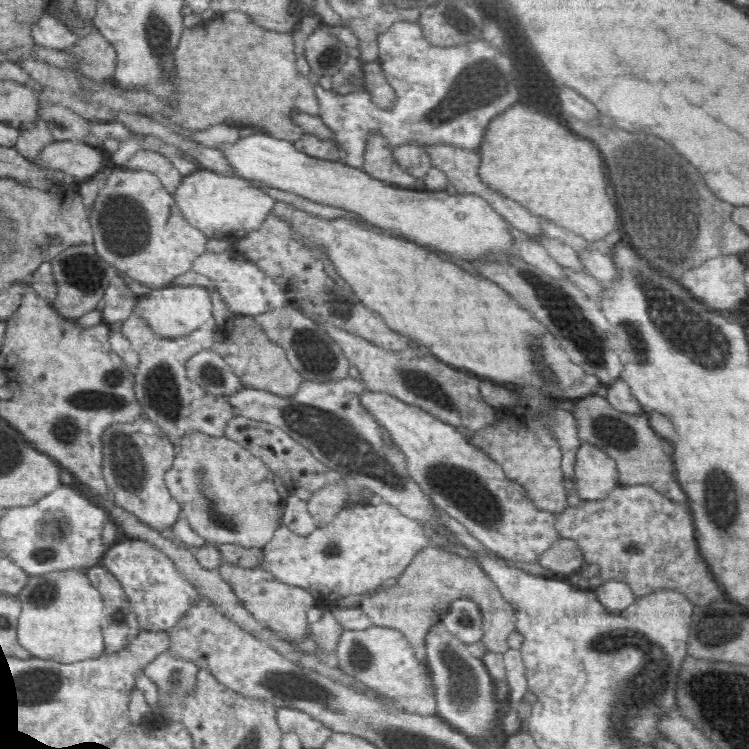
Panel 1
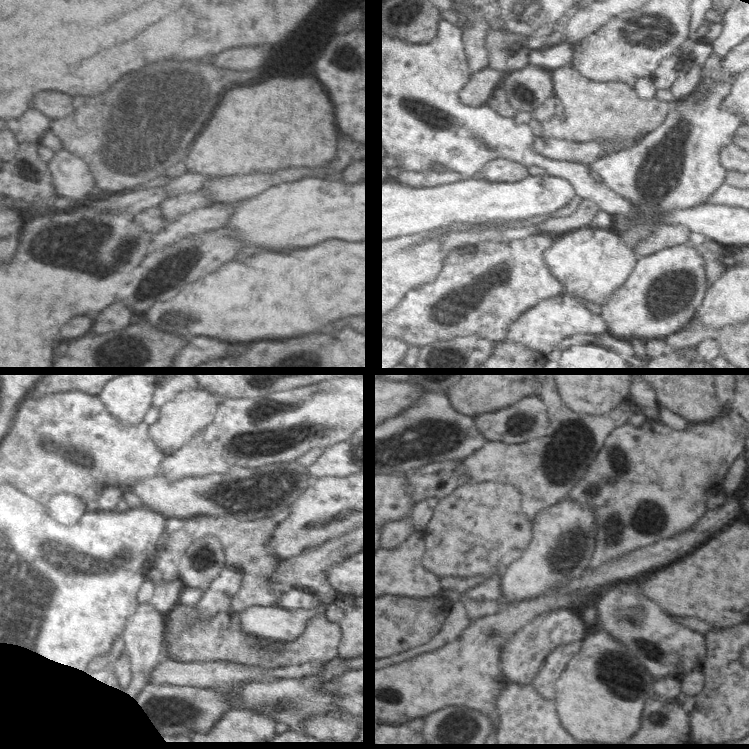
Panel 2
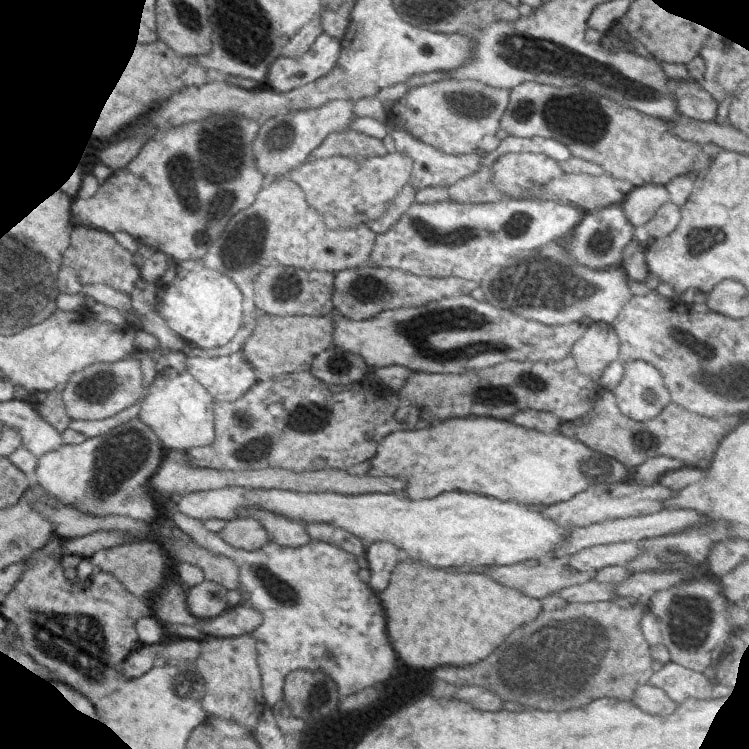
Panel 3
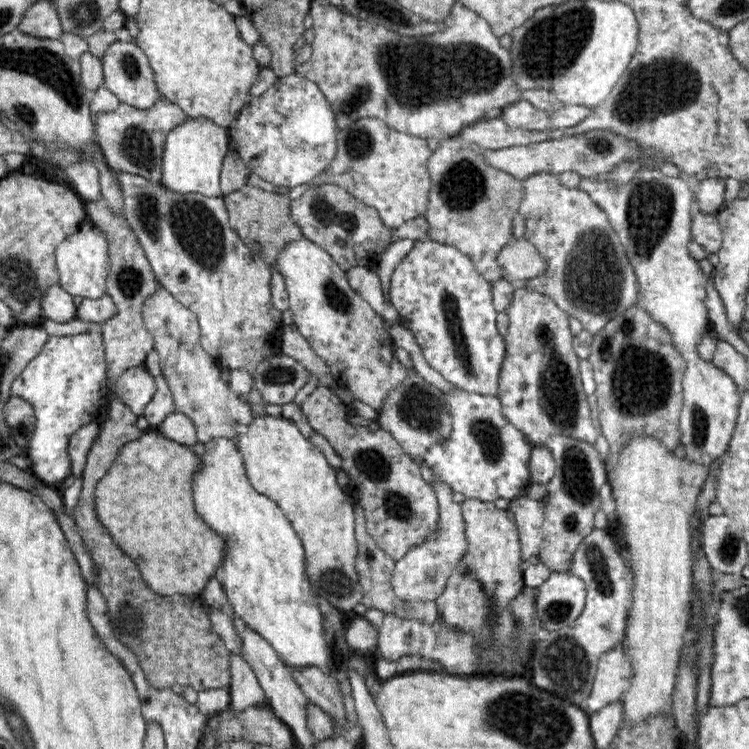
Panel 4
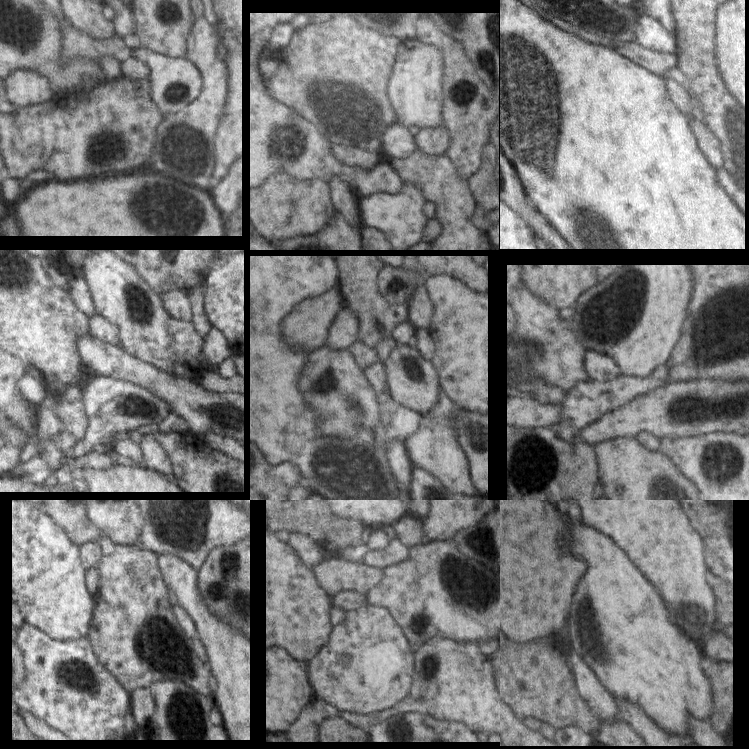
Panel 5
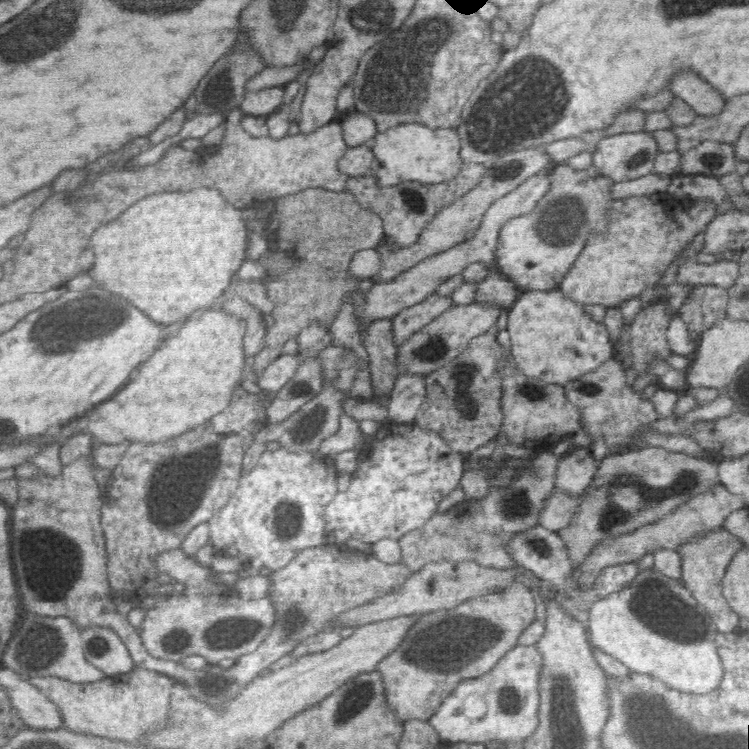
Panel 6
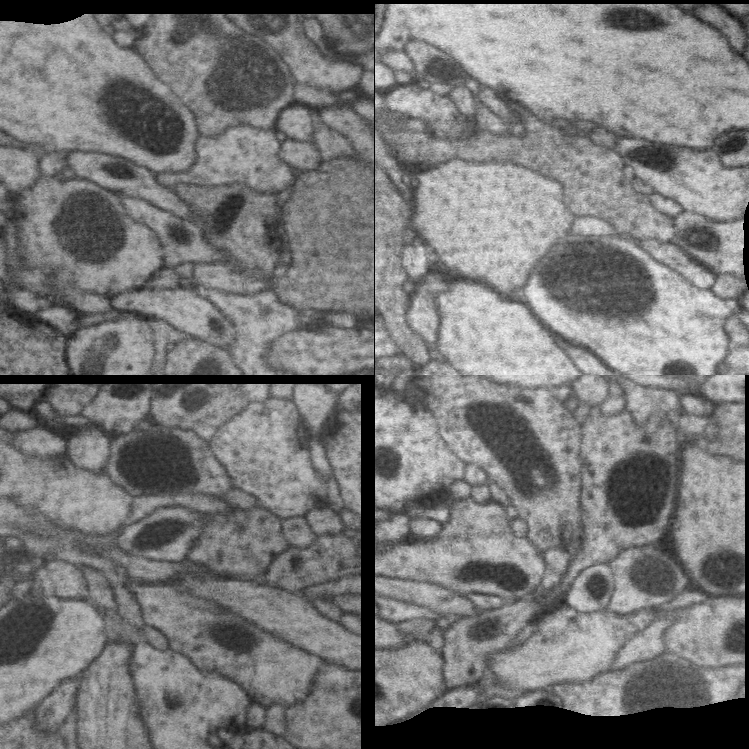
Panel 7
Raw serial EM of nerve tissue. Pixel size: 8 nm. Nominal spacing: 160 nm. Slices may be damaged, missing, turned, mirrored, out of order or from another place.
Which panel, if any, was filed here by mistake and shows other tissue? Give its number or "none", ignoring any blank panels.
none

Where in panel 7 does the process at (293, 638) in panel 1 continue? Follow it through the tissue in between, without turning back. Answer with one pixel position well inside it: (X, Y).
(272, 672)

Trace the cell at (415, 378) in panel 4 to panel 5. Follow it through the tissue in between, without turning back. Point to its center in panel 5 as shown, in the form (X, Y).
(231, 414)

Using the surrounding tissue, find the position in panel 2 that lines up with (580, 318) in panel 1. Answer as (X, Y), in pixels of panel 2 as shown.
(187, 248)

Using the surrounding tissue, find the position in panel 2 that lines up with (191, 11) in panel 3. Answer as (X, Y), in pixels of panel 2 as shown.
(672, 669)

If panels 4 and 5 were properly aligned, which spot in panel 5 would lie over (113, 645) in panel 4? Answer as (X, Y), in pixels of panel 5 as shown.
(730, 202)

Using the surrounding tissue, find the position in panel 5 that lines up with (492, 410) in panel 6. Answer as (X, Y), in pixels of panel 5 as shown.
(446, 720)

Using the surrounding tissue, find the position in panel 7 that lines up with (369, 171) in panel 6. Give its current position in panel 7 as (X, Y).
(281, 158)

